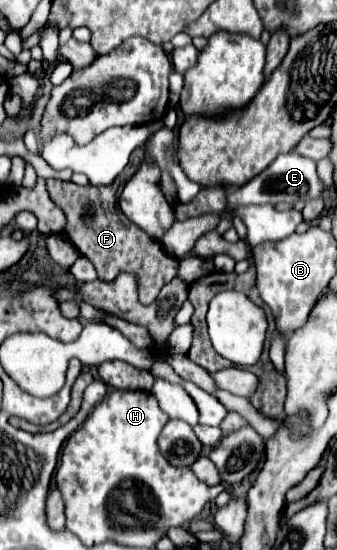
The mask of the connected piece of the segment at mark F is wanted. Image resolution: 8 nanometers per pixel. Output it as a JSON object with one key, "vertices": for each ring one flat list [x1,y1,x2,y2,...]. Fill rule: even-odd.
{"vertices":[[118,177,110,185,86,185,80,187,72,181,48,179,46,187,50,199,56,207,60,207,66,215,64,235,66,239,78,247,78,251,92,261,98,278,103,281,112,281,122,271,132,271,138,275,139,301,148,305,156,300,162,287,177,275,178,259,168,255,156,239,152,239,146,231,136,227,126,215,120,211,118,195,122,189,124,177]]}

